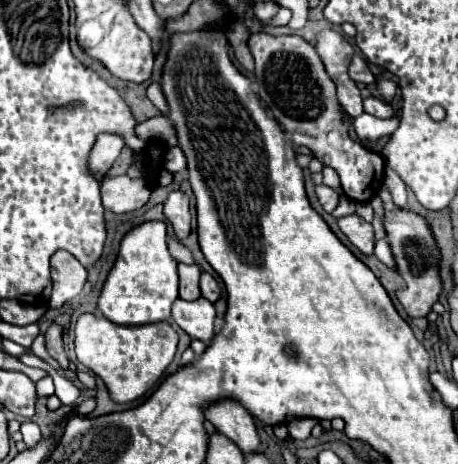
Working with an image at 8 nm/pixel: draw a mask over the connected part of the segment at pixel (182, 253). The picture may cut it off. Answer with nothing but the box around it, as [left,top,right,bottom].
[168,238,192,264]

